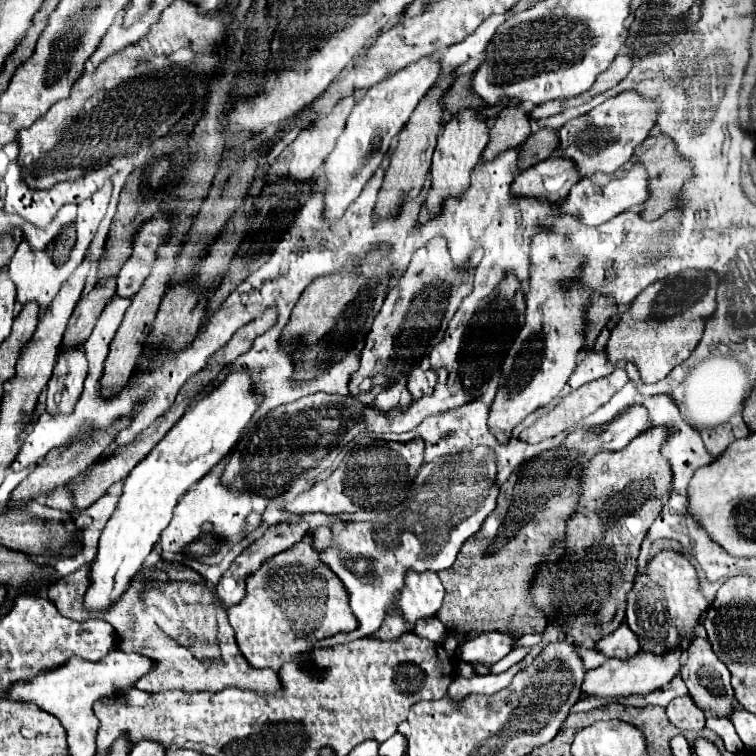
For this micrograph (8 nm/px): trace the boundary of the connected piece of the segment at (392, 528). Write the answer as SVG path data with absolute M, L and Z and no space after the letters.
M476 446L450 458L424 462L406 500L394 510L344 514L330 528L318 526L310 530L312 548L340 578L358 622L356 630L318 642L320 648L346 644L374 632L374 628L382 624L382 616L386 616L394 592L402 586L406 568L414 568L416 572L446 570L446 562L456 560L462 544L480 530L484 518L496 508L498 492L494 450Z

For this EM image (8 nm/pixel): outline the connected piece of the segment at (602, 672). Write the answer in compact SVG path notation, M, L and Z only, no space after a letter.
M680 642L676 648L672 648L670 652L662 654L662 656L654 656L652 652L640 650L630 660L610 658L602 666L598 666L594 670L588 670L586 680L582 684L582 690L586 694L592 694L592 696L630 696L630 694L648 694L652 690L658 690L678 674L680 656L682 656L684 648L686 646L682 646L682 642Z

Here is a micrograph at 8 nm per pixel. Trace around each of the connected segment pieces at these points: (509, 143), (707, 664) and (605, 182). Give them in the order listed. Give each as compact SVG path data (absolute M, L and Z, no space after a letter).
M506 106L490 132L490 142L482 154L484 160L492 160L496 158L502 150L506 148L514 148L524 144L524 140L530 136L530 116L528 112L520 110L520 108L510 108Z
M692 638L684 656L686 658L682 660L680 676L682 676L684 684L688 686L694 702L698 704L698 708L702 708L702 710L710 708L718 718L724 718L726 712L730 712L732 700L734 700L734 690L730 688L730 672L728 672L728 668L716 658L710 642L704 640L704 638Z
M634 164L634 166L620 168L620 170L612 172L612 174L598 172L598 174L582 178L572 188L568 200L562 204L562 210L578 214L582 224L586 224L586 226L600 226L602 222L608 222L614 216L618 216L618 214L622 214L622 212L626 212L630 208L642 206L648 200L648 194L650 194L648 172L646 172L646 168L642 164Z

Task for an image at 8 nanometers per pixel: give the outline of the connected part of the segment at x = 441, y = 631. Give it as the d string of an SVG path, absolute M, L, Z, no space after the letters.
M434 616L434 620L424 620L422 624L418 624L418 628L414 628L414 634L426 638L426 640L434 640L438 644L444 642L446 636L446 626Z

